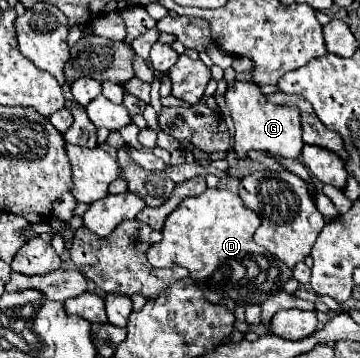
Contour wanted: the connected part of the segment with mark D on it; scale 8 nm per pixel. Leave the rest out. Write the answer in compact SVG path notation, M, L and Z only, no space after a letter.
M206 189L198 197L186 197L168 215L162 241L154 243L146 257L152 267L186 267L210 303L222 303L228 309L262 303L268 295L284 287L292 271L254 243L252 235L258 227L258 215L244 207L236 193L228 189Z

